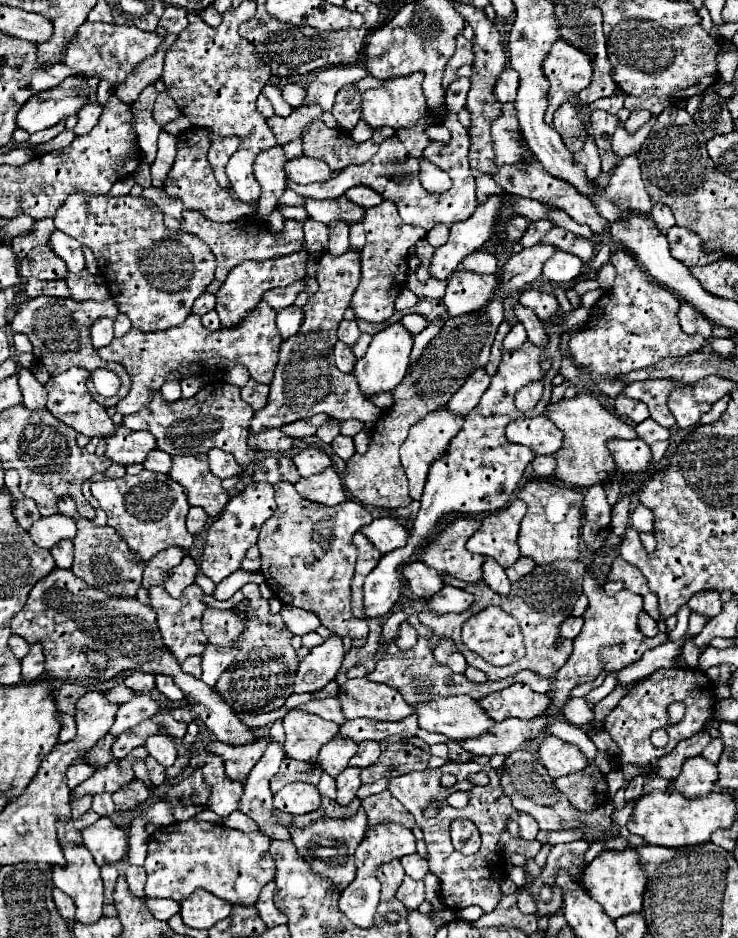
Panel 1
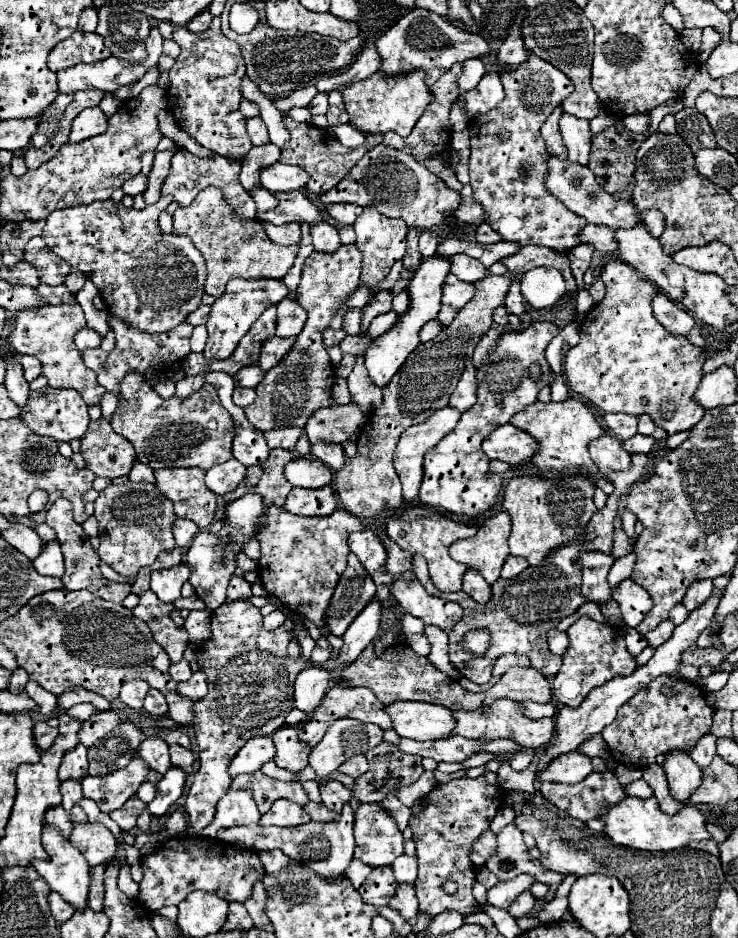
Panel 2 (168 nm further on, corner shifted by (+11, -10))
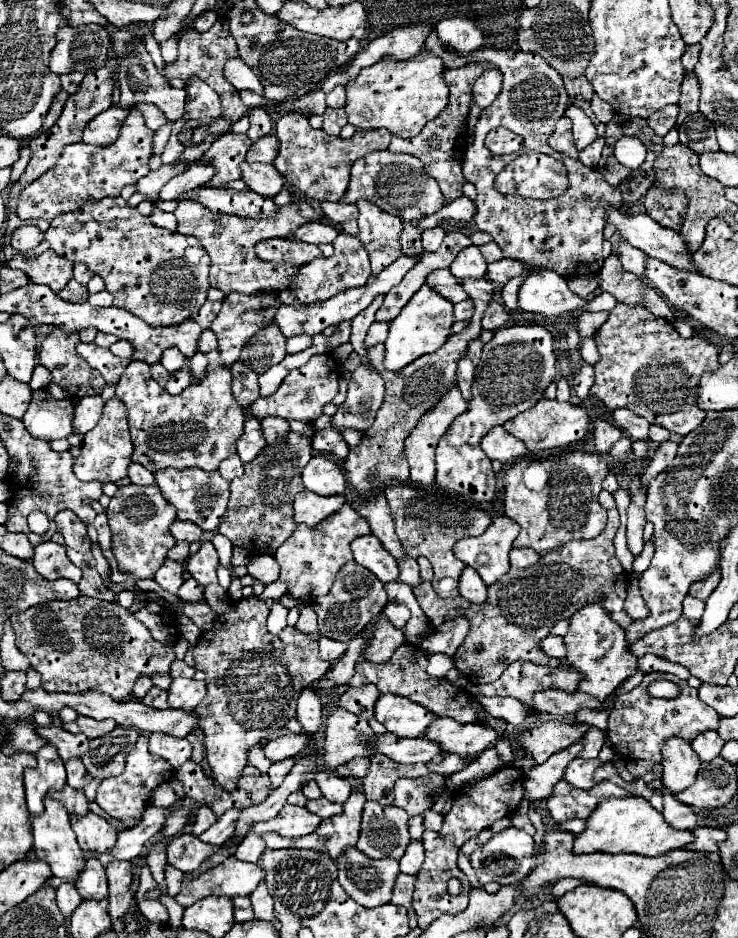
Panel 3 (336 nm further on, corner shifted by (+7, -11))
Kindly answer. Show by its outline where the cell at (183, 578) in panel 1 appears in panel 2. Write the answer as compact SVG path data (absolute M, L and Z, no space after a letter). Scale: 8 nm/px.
M179 564L173 568L155 570L151 574L151 590L163 602L175 602L181 598L181 586L189 578L187 564Z

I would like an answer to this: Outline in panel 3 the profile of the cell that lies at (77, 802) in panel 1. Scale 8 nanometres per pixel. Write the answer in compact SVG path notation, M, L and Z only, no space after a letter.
M71 759L69 763L65 763L65 769L67 769L67 785L73 789L83 789L93 781L93 777L85 771L85 765L79 759Z

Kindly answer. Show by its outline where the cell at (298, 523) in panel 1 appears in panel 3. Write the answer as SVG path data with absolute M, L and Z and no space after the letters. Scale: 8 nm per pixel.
M345 503L337 513L323 519L317 527L307 527L297 523L291 537L275 551L275 561L281 567L279 581L287 583L287 595L297 599L299 603L313 605L319 597L327 595L339 569L351 559L351 541L361 535L369 535L371 529L367 521Z

